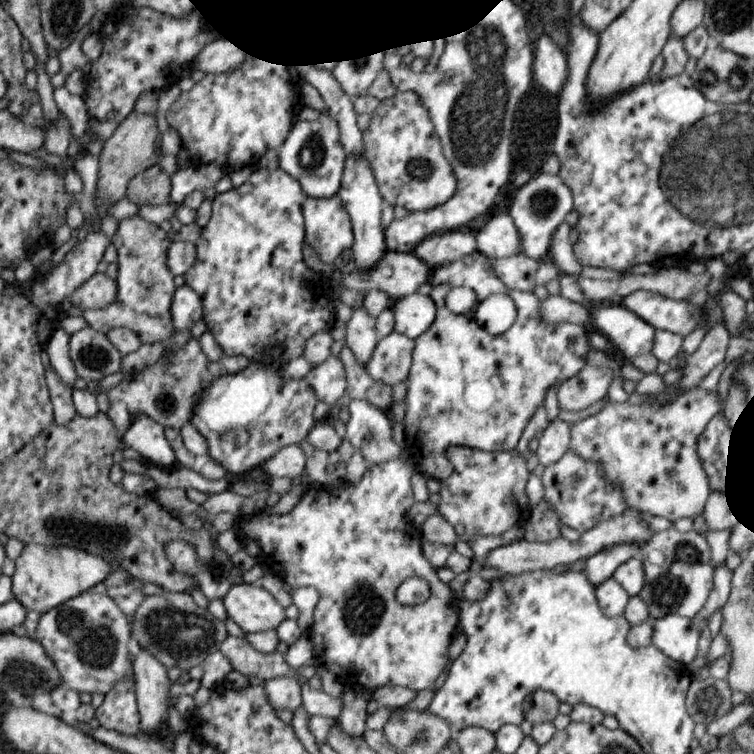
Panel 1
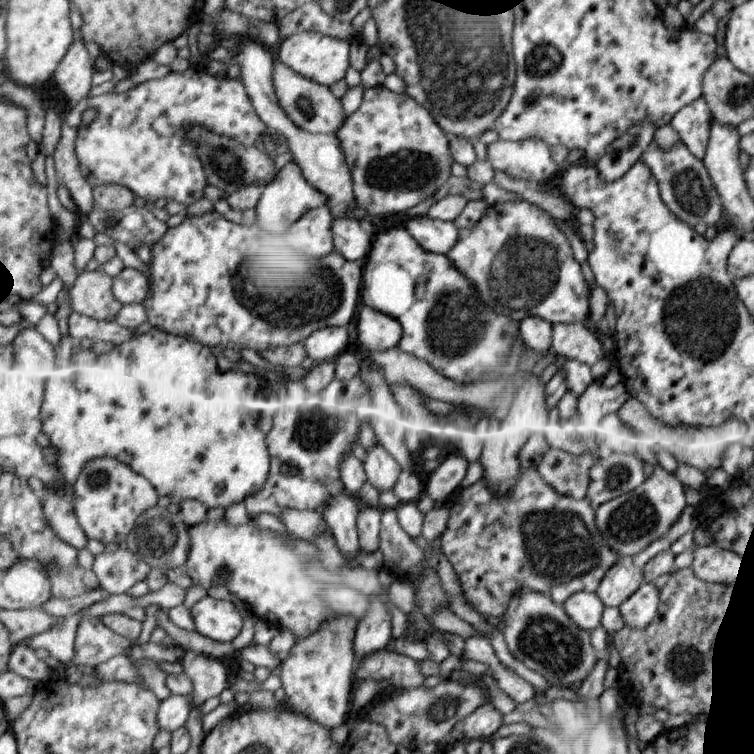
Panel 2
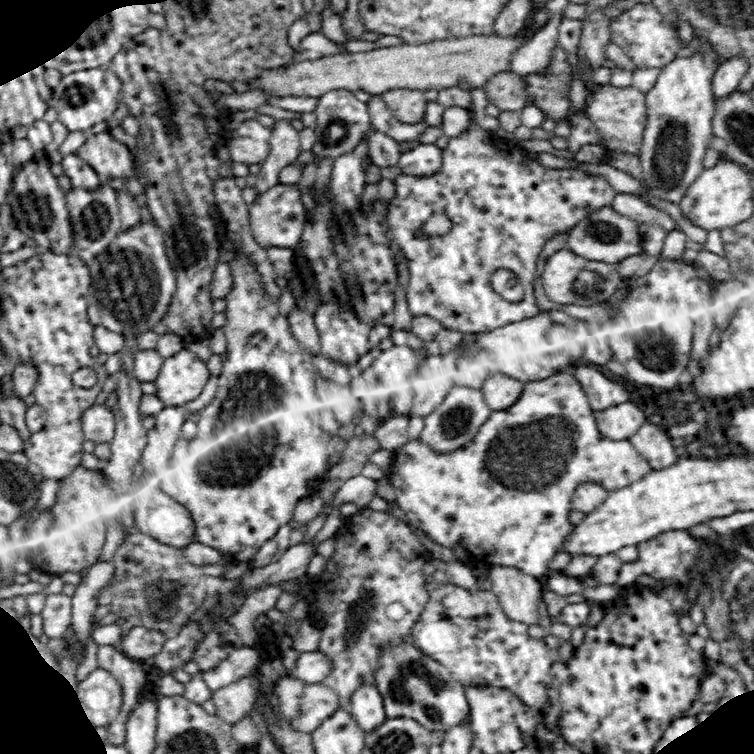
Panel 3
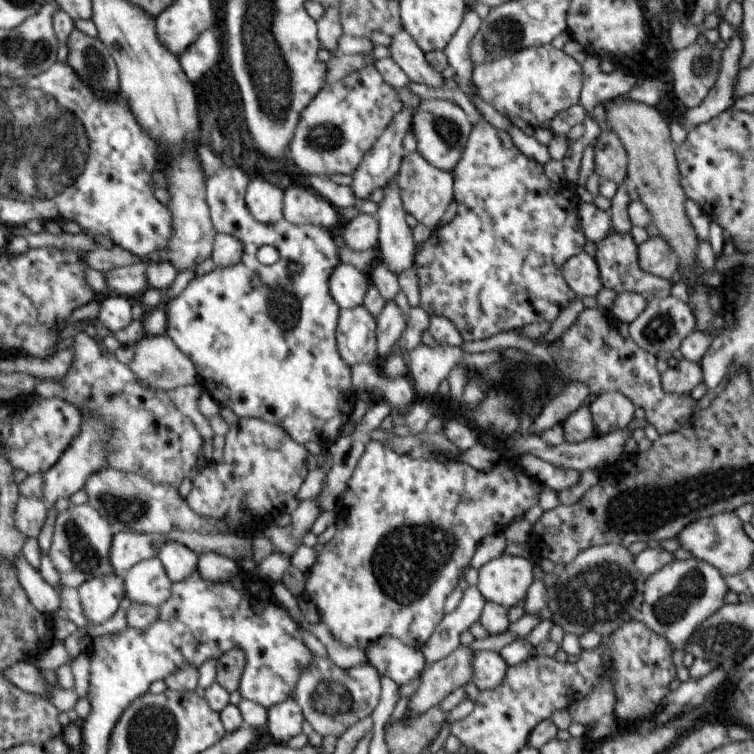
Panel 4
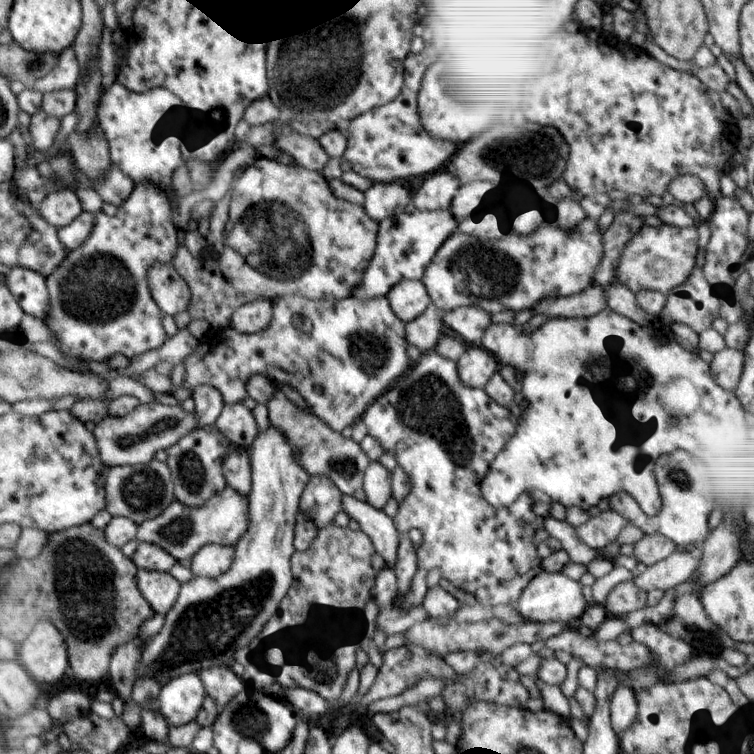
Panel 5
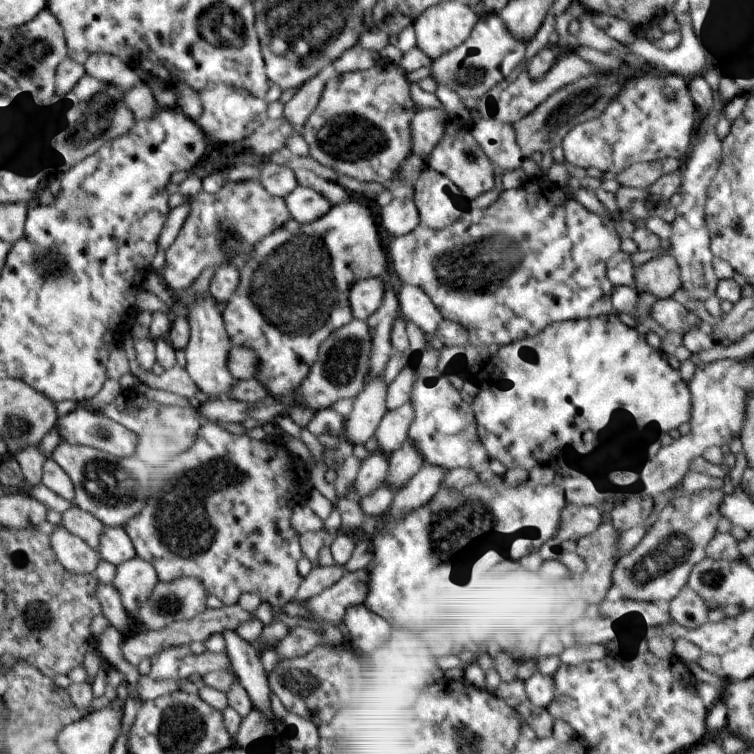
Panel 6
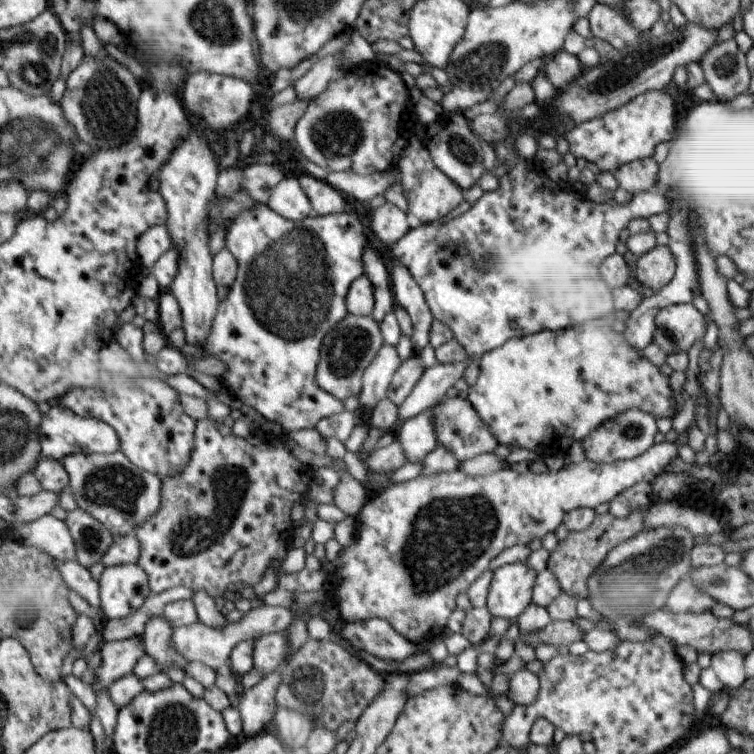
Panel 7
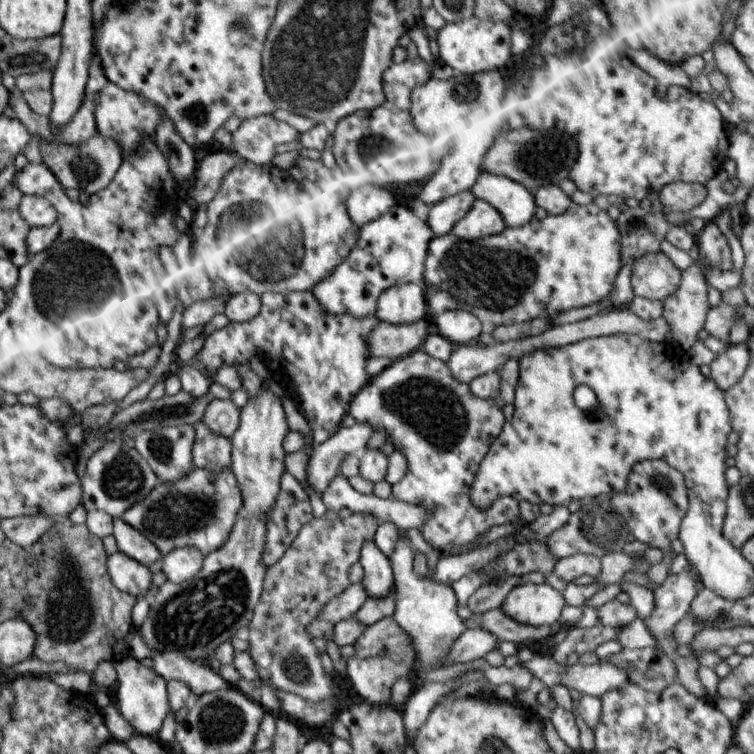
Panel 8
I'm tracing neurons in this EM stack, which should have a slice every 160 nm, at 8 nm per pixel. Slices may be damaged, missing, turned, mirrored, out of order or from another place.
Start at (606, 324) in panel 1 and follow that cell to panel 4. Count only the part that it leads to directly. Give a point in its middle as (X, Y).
(116, 313)

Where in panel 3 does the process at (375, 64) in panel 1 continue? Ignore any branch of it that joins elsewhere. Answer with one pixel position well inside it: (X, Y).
(629, 205)

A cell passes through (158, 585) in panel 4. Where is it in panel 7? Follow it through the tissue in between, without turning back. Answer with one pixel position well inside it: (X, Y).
(157, 639)

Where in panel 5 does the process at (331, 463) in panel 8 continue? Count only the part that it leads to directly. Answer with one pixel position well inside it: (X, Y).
(321, 501)

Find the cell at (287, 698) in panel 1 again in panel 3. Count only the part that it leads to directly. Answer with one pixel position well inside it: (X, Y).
(97, 423)

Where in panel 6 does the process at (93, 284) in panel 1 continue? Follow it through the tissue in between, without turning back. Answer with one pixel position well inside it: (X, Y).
(660, 276)

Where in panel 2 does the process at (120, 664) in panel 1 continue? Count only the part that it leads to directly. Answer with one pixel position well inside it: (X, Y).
(23, 662)

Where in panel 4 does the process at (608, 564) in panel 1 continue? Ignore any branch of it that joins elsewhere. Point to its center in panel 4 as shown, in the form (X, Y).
(180, 563)

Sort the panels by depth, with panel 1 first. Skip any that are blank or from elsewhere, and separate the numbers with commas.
1, 4, 3, 7, 6, 2, 8, 5

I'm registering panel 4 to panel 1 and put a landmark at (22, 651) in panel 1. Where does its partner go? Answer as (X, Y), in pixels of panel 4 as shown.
(733, 612)

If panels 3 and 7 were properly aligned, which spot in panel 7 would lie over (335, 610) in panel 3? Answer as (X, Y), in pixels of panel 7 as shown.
(231, 537)

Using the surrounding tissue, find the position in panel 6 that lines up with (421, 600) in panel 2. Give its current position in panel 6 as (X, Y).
(312, 569)

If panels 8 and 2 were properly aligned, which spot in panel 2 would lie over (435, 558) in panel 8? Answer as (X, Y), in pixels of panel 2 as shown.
(316, 579)

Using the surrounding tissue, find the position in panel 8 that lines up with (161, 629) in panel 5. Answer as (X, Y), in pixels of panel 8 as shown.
(145, 622)

